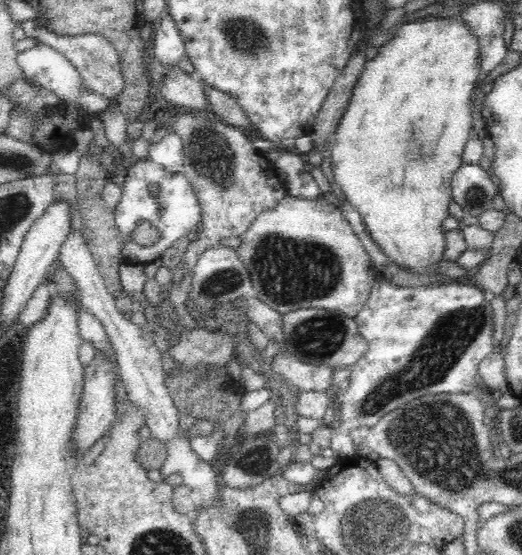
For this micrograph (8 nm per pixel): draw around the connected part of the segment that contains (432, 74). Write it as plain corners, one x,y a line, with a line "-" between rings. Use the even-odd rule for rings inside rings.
427,16
425,18
414,20
414,22
403,22
398,25
395,35
384,45
379,48
378,54
366,61
362,68
362,74
358,76
358,82
354,86
350,103
347,104
346,110
343,111
342,120
340,120
335,134
332,136
330,143
331,167
336,184
340,186
345,198
356,208
362,218
366,228
370,230
373,240
388,254
396,264
406,266
408,272
418,272
418,274
432,274
432,268
442,260
442,254
445,252
445,231
443,222
449,213
449,204
451,198
451,180
456,170
462,166
462,154
466,148
466,142
470,138
472,130
472,103
474,84
481,79
480,74
480,41
472,33
472,28
468,27
462,19
439,18
438,16

